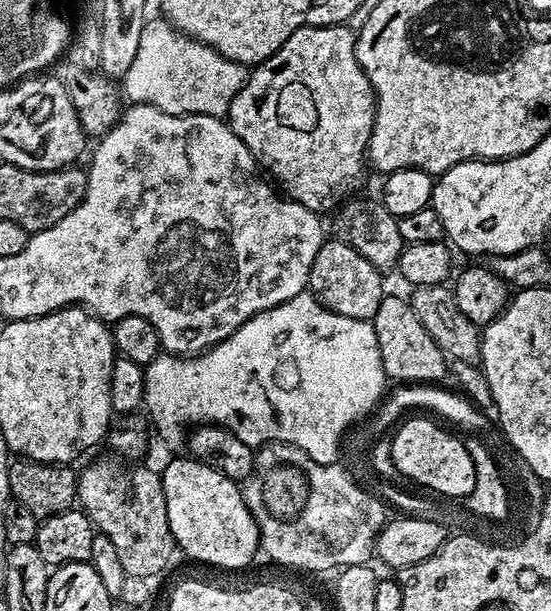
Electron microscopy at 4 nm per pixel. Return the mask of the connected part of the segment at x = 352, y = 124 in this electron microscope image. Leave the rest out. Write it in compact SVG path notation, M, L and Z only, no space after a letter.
M345 24L297 29L273 55L248 71L243 88L231 100L227 115L230 128L247 144L260 169L270 170L272 181L292 201L318 212L336 211L360 184L367 171L369 137L376 119L377 95L357 59L357 35Z

